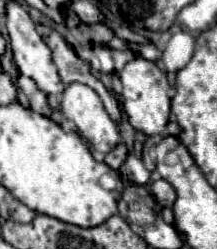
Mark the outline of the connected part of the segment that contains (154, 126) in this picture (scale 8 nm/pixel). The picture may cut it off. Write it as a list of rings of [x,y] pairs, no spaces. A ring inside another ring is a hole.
[[[135,57],[133,61],[129,61],[123,67],[123,71],[119,73],[119,79],[123,83],[121,99],[123,99],[123,109],[129,115],[129,123],[137,131],[141,131],[149,137],[163,133],[165,125],[169,121],[169,113],[171,113],[171,97],[169,97],[170,92],[168,91],[172,87],[166,74],[159,69],[155,62]]]

